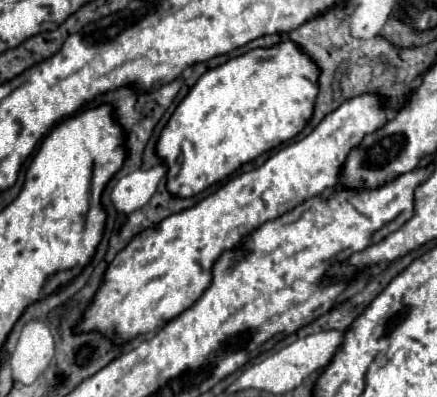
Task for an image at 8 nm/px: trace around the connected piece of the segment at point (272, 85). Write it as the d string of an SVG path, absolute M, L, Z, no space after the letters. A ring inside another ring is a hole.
M283 41L271 49L253 49L201 75L189 95L177 105L155 145L157 155L167 167L167 191L173 197L193 197L227 179L241 165L253 161L261 153L299 135L313 115L313 105L319 91L317 77L317 65L305 53L301 53L293 41Z

